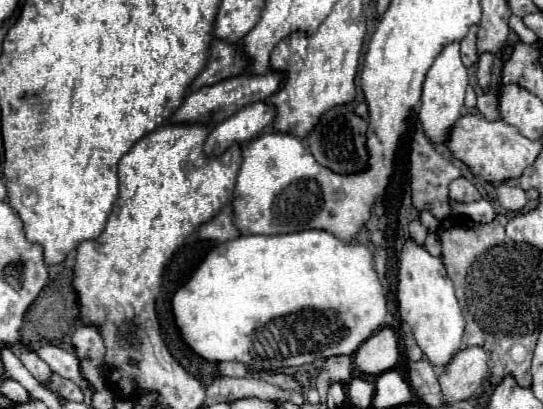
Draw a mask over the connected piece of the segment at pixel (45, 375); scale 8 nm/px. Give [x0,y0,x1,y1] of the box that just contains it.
[19,346,53,388]

